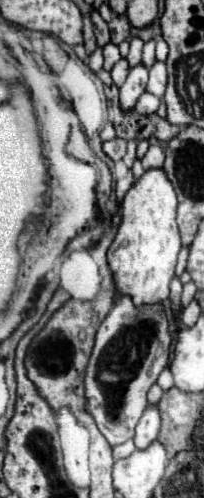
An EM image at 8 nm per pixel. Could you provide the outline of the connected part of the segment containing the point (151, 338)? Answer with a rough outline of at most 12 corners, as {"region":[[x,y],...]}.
{"region":[[121,296],[85,372],[85,410],[111,446],[133,438],[167,366],[161,304]]}

